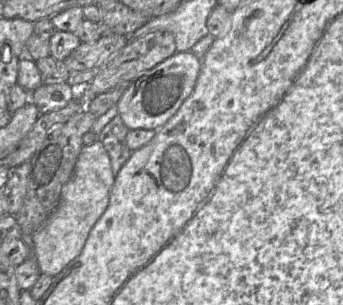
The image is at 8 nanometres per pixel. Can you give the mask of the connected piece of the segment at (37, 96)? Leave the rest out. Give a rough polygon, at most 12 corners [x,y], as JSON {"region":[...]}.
{"region":[[69,82],[42,84],[30,93],[40,114],[67,106],[77,96]]}

